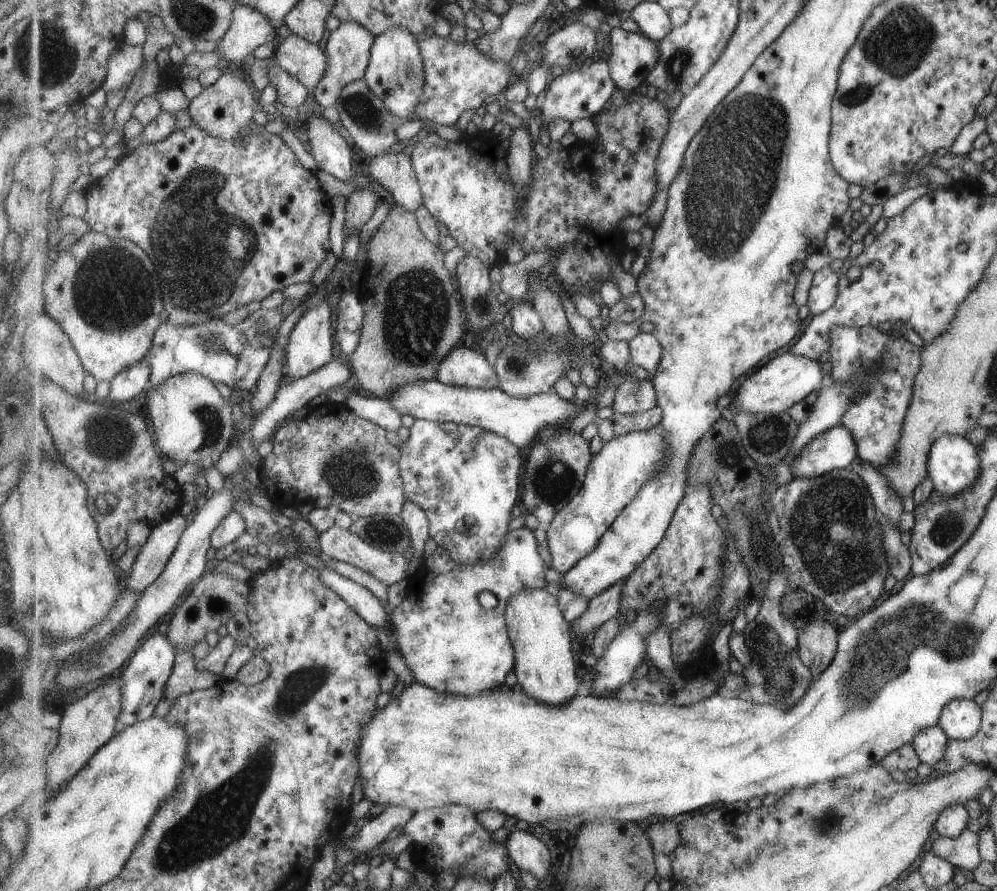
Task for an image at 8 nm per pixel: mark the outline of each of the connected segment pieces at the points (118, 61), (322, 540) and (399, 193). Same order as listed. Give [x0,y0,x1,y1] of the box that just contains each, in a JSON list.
[[102,42,143,97],[319,525,411,585],[369,151,424,214]]

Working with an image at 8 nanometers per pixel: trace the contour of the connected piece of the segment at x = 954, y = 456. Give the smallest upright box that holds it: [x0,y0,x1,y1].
[926,435,981,495]

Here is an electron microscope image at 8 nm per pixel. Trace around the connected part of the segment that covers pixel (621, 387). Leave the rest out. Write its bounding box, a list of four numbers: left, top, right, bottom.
[611,376,658,414]

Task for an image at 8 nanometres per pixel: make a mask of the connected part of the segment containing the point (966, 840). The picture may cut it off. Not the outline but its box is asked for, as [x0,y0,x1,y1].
[931,830,981,871]

